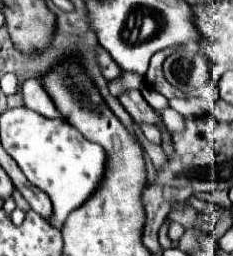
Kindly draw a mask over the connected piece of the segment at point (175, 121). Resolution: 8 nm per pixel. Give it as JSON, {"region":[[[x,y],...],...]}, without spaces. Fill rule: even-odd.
{"region":[[[171,107],[159,109],[157,113],[159,113],[163,125],[165,125],[169,131],[183,131],[183,127],[185,127],[185,125],[183,125],[183,115],[175,113]]]}

